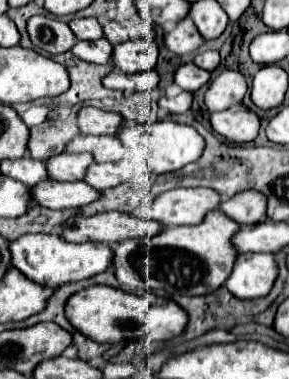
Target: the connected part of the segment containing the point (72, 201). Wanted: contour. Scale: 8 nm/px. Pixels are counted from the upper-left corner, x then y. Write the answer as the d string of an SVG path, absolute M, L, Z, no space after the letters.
M39 182L39 186L31 188L31 198L35 198L35 204L51 208L51 210L63 210L63 208L81 208L89 202L93 202L99 196L95 188L91 188L85 182Z

